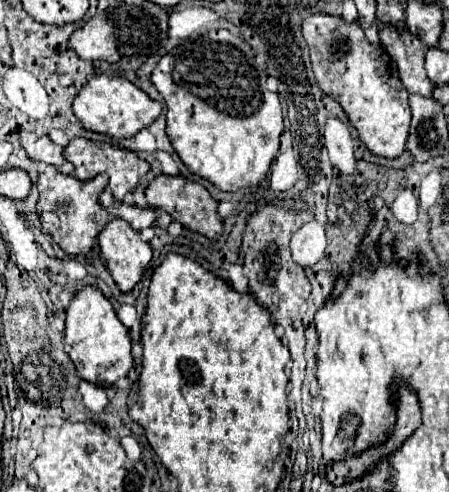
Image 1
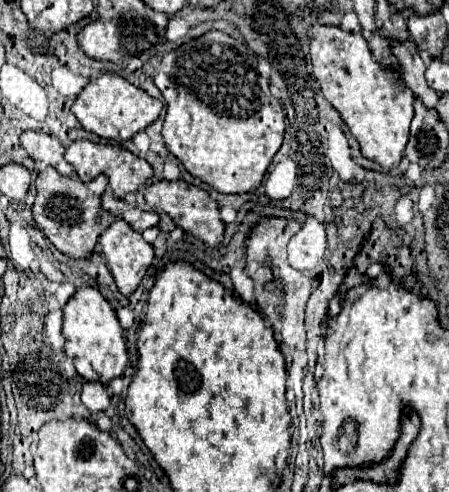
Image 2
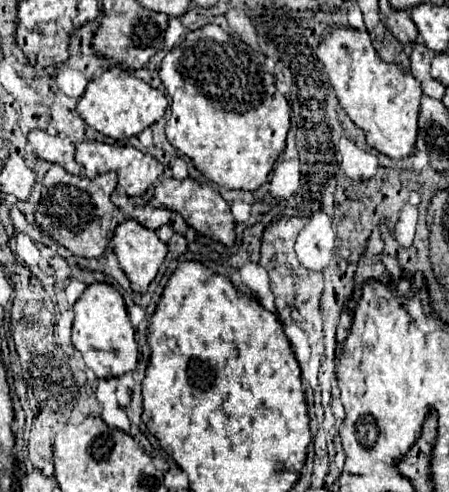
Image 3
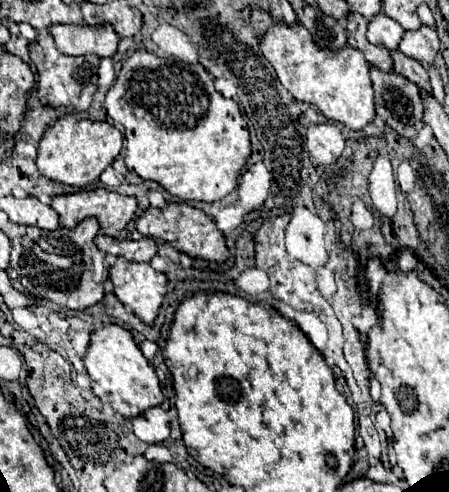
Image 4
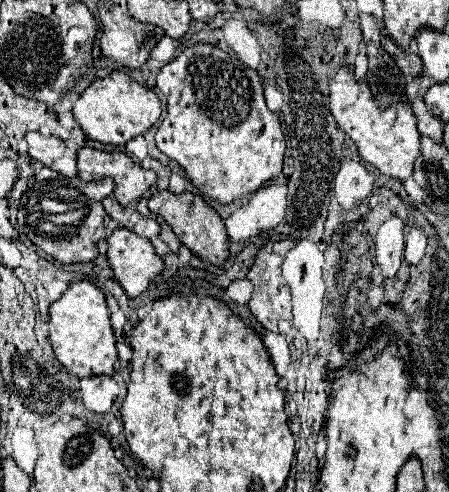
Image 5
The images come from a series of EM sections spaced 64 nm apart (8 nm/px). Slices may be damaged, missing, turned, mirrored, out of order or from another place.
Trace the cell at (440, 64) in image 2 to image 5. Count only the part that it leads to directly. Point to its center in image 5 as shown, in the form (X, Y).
(443, 100)

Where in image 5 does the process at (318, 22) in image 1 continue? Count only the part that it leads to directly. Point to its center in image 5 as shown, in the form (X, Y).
(388, 139)

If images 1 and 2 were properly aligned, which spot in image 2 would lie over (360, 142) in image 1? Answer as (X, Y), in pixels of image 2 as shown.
(360, 142)

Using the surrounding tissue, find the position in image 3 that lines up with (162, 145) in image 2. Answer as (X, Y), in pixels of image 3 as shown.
(169, 140)

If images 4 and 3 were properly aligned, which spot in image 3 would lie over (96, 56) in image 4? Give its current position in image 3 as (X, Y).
(165, 20)

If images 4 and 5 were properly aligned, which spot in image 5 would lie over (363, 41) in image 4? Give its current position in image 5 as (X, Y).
(421, 95)

